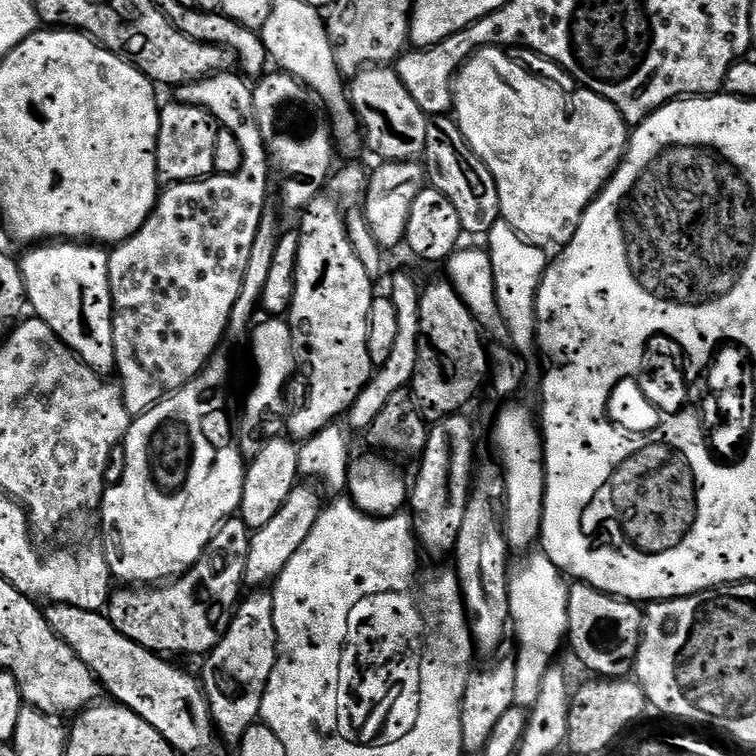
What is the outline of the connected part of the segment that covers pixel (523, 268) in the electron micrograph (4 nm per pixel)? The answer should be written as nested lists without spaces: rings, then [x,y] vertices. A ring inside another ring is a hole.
[[[503,219],[494,224],[494,229],[488,232],[486,244],[493,262],[495,277],[495,297],[500,308],[500,314],[510,332],[511,347],[525,359],[531,359],[537,353],[536,343],[536,292],[548,265],[545,251],[528,243],[523,237]]]

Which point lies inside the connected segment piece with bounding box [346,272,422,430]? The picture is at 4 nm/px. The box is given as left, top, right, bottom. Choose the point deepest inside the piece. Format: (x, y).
(395, 375)

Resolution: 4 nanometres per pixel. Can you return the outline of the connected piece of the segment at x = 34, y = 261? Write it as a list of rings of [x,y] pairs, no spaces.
[[[48,242],[25,252],[20,269],[31,311],[36,311],[35,319],[46,322],[82,363],[105,378],[111,377],[116,368],[116,351],[109,253],[88,242]]]

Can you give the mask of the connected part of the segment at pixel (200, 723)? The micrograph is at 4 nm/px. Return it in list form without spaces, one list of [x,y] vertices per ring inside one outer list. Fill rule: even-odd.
[[[49,603],[43,613],[54,634],[96,675],[103,691],[107,695],[109,692],[115,703],[134,710],[134,714],[150,722],[177,753],[204,752],[211,746],[212,736],[214,740],[212,711],[204,696],[203,683],[197,677],[195,680],[161,653],[138,646],[138,642],[130,642],[130,638],[114,630],[104,612]]]

